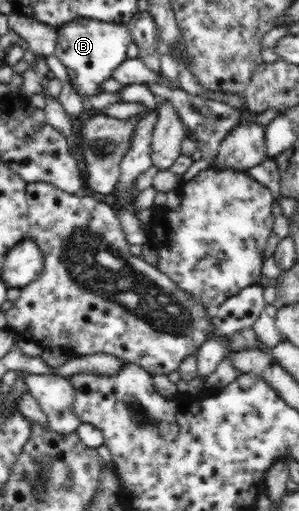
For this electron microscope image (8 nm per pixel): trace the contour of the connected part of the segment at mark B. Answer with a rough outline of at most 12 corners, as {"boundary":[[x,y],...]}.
{"boundary":[[76,18],[56,29],[53,55],[82,97],[128,59],[122,23]]}

